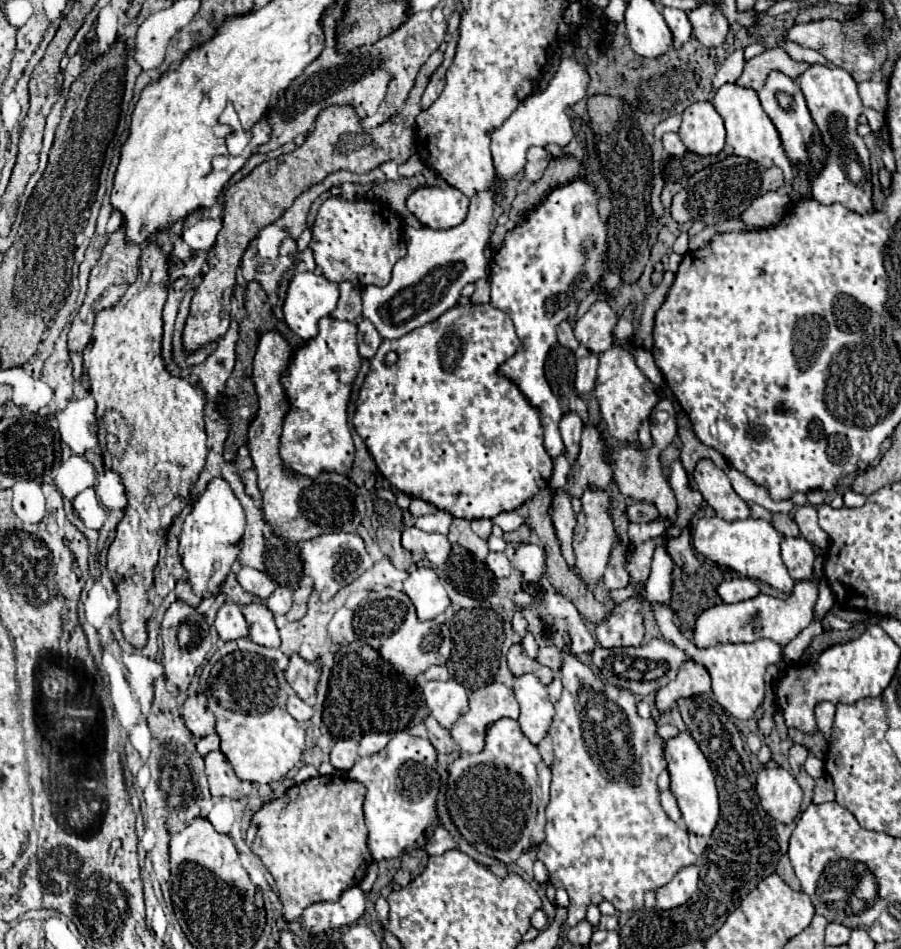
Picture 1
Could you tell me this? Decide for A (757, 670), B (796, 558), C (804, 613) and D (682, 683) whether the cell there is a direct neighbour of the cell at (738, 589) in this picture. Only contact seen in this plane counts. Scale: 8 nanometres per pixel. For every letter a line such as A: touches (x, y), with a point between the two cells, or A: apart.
A: apart
B: apart
C: touches (742, 600)
D: apart

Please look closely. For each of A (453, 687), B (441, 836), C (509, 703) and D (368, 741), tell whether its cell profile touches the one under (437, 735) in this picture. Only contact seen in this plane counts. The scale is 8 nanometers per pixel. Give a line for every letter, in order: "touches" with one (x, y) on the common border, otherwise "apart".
A: touches (438, 722)
B: apart
C: touches (452, 738)
D: apart

